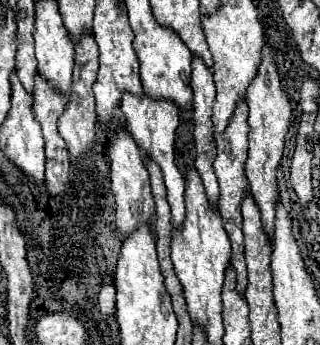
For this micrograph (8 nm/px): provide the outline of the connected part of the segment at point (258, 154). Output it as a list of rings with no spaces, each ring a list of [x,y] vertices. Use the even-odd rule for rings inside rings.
[[[268,43],[262,47],[262,63],[258,67],[256,77],[248,85],[246,101],[250,107],[250,135],[248,135],[248,161],[246,161],[246,177],[252,189],[252,195],[256,199],[256,205],[260,207],[264,229],[268,235],[274,231],[274,213],[276,213],[276,201],[278,201],[278,189],[276,189],[276,171],[278,163],[282,159],[284,151],[284,139],[290,129],[290,117],[292,107],[286,97],[286,93],[280,89],[280,75],[274,61],[274,51]]]

